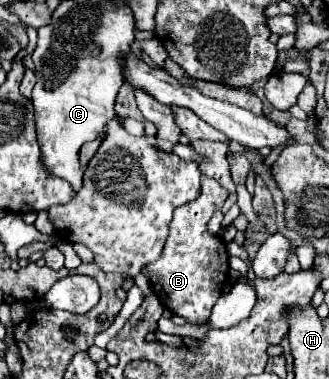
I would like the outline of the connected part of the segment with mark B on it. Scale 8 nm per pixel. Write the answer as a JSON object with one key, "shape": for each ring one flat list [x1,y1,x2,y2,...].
{"shape":[[203,176,201,182,201,196,175,210,175,216,169,224,169,238,159,260,143,268,163,306,191,324,201,324,211,316,211,308,221,296,229,272,229,254,225,242,221,236,207,232,209,218,223,206,229,194,211,178]]}

